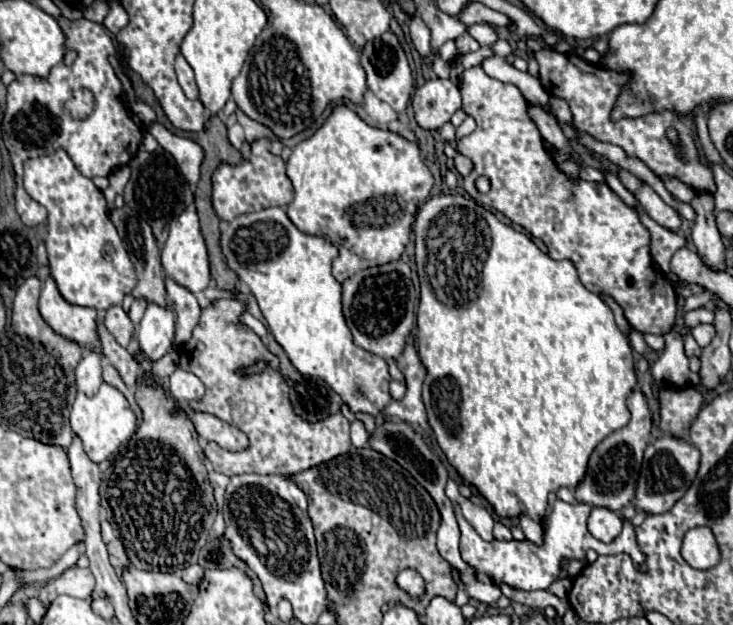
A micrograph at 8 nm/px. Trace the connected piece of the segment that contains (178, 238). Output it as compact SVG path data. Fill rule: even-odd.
M186 209L178 219L170 223L170 235L166 239L164 251L162 251L162 265L166 275L172 275L176 283L182 287L188 287L192 293L204 291L210 283L210 265L208 265L208 253L204 245L204 237L200 233L198 215L194 209Z

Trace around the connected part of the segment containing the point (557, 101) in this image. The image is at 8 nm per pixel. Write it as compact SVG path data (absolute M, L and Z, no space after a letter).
M550 97L550 105L552 105L552 109L554 109L554 113L556 113L556 117L558 117L560 121L572 123L572 113L570 113L570 107L568 107L568 103L566 103L564 99L560 99L560 97Z

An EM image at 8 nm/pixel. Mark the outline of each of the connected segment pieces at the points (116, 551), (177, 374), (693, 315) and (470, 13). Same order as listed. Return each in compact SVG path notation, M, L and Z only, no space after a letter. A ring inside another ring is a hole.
M116 537L114 541L108 543L108 551L110 551L110 563L114 565L116 571L124 569L124 567L130 563L130 561L128 561L128 555L126 555L126 549L124 549L120 537Z
M176 369L170 375L168 389L176 401L192 401L192 399L200 399L200 395L204 395L204 383L200 383L200 379L196 375L192 375L190 371L184 371L184 369Z
M694 309L684 317L686 327L696 327L700 323L712 323L712 321L714 321L714 313L708 309Z
M472 3L468 9L464 9L460 13L460 19L466 23L466 25L472 25L472 23L488 23L488 25L496 25L496 27L512 27L512 19L504 13L498 13L482 3Z

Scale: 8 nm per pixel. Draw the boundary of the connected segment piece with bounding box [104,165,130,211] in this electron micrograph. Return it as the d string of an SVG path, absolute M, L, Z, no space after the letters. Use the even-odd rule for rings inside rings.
M124 165L124 167L116 169L108 179L110 179L110 187L104 191L104 195L106 195L106 201L108 201L108 209L112 211L114 209L114 197L124 191L124 185L130 179L130 167Z

